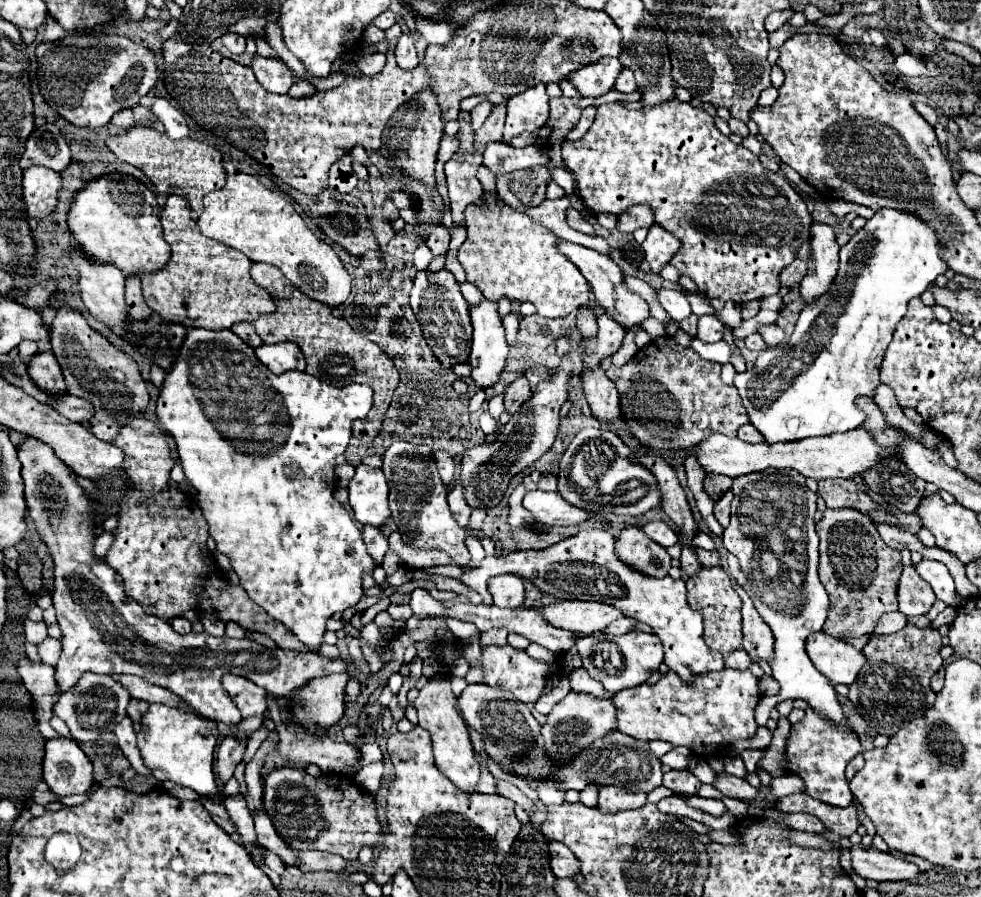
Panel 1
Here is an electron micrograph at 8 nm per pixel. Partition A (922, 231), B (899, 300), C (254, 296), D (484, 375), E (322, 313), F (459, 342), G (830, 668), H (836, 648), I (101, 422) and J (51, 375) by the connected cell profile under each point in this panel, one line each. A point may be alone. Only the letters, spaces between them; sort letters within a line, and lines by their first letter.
A B
C
D
E
F
G H
I
J

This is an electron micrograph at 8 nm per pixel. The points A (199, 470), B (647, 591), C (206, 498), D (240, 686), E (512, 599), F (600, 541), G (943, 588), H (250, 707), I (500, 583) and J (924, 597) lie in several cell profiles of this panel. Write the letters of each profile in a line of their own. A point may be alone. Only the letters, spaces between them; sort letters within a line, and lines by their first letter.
A C
B F
D H
E I
G
J

